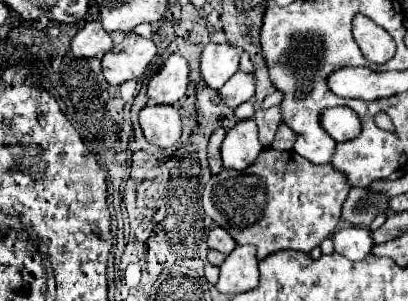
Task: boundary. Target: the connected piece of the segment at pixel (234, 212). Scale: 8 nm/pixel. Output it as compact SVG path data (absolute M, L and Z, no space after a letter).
M262 149L260 157L254 165L250 165L244 171L230 171L224 169L218 175L212 175L208 185L202 193L202 207L208 217L212 217L222 229L230 233L230 237L238 245L254 245L256 257L264 259L270 253L292 249L310 253L314 247L318 247L326 237L330 237L340 221L340 209L342 203L348 197L348 183L344 181L342 173L336 173L332 165L314 165L308 159L300 157L294 151L274 151L274 149Z

